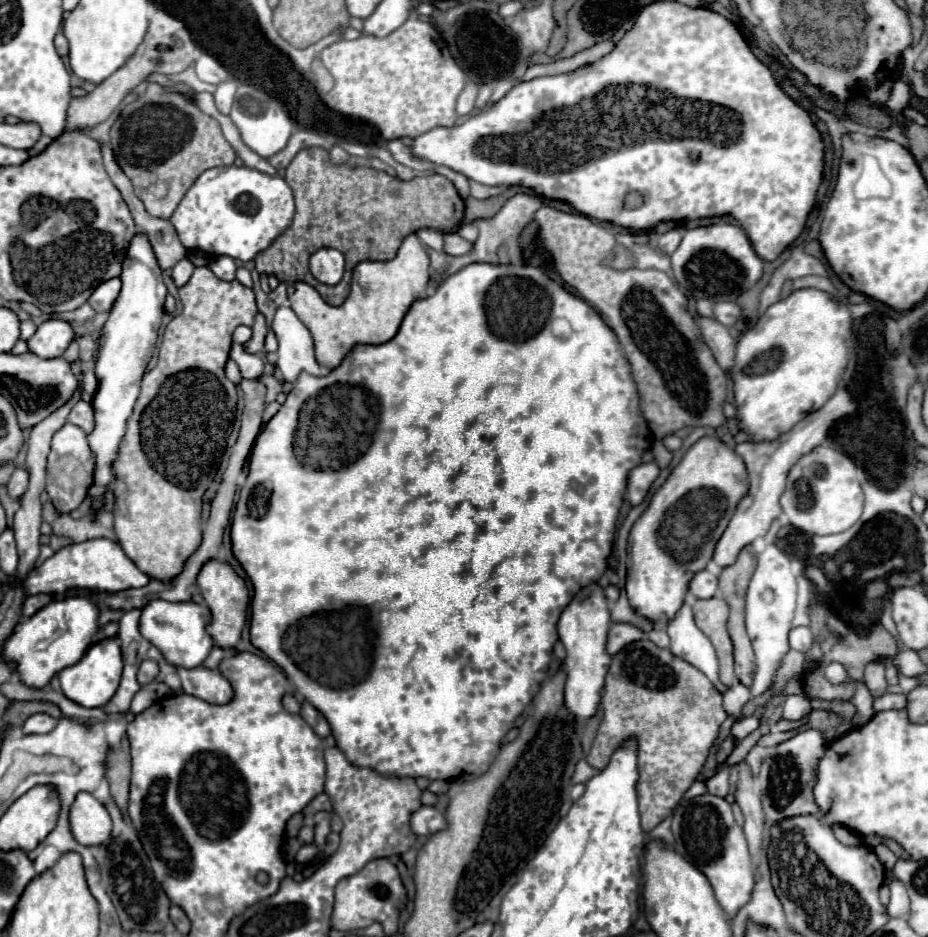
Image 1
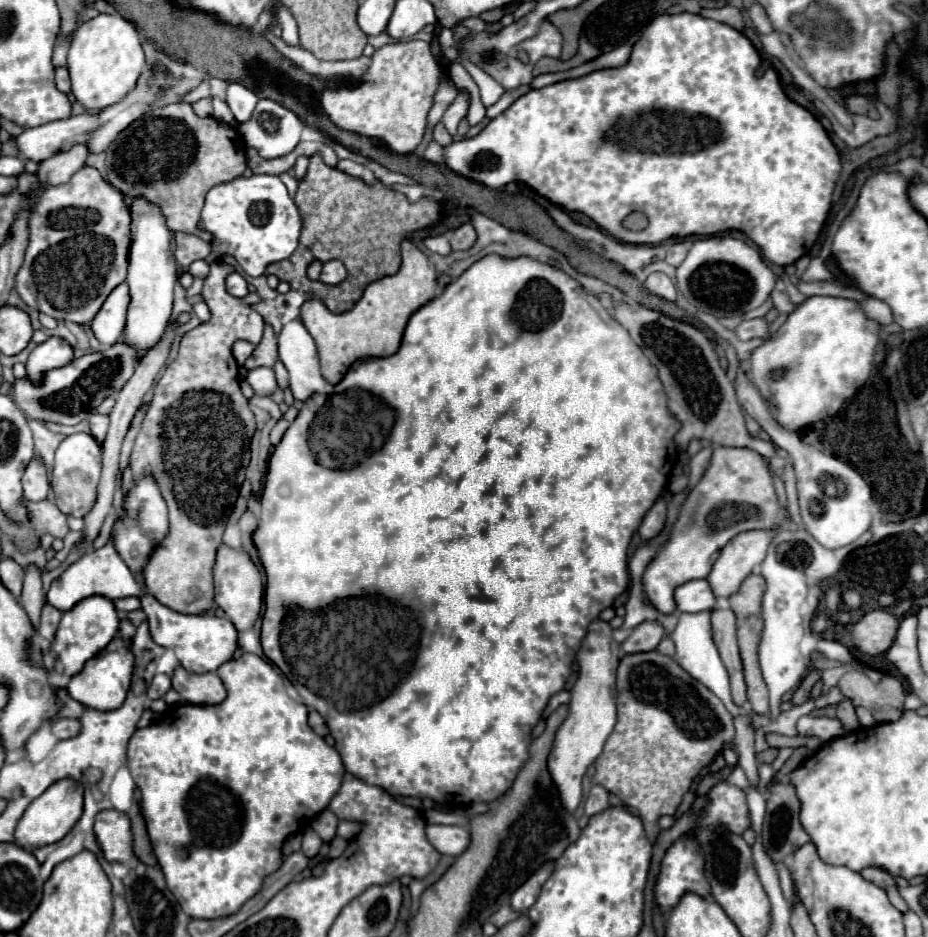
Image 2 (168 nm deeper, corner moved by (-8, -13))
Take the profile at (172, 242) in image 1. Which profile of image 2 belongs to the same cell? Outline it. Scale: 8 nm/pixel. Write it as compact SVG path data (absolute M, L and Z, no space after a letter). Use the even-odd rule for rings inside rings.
M177 232L175 234L175 258L177 258L177 266L179 266L179 272L181 274L189 272L191 262L203 260L209 254L211 254L209 242L201 240L199 236L183 234L183 232Z

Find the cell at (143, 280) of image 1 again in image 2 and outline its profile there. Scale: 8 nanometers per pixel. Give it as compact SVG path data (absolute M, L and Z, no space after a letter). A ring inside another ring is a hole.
M143 198L133 200L131 232L133 232L133 242L129 250L129 274L125 280L131 292L131 302L127 310L127 324L119 342L135 348L137 358L143 358L163 338L165 328L171 320L173 288L177 280L177 266L173 256L175 242L173 242L173 232L167 230L163 222L163 214L159 206L151 206L151 202Z

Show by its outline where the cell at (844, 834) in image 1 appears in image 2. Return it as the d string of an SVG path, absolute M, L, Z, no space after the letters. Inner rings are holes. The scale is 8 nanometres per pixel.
M868 867L862 870L861 875L866 880L871 880L879 886L883 886L883 890L887 890L887 896L891 900L891 904L899 910L899 912L907 912L907 904L903 902L903 898L899 898L899 892L897 892L897 884L893 877L879 868Z

